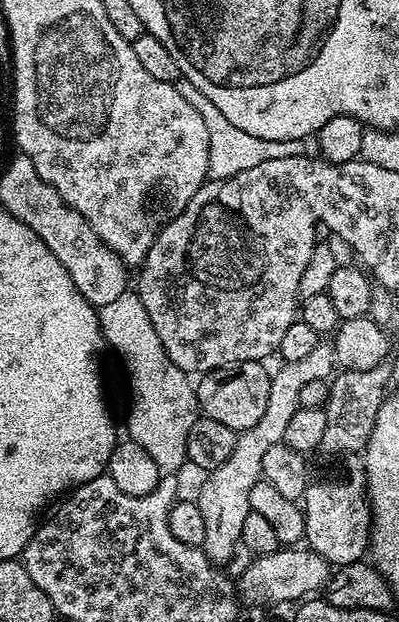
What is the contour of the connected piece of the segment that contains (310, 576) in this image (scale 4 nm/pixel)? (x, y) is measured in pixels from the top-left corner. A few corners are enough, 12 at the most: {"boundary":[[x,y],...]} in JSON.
{"boundary":[[306,547],[264,553],[239,577],[250,605],[301,602],[332,566]]}

